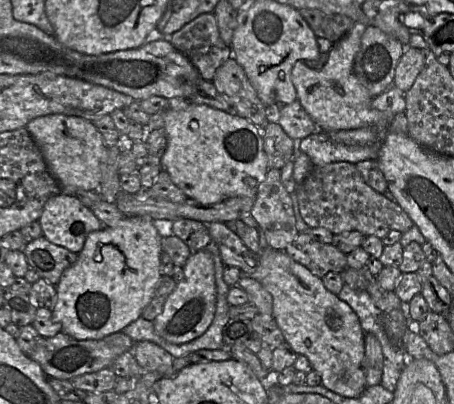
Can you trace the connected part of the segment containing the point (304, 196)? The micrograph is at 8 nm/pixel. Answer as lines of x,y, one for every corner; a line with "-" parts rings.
349,162
314,167
305,181
297,185
295,193
300,214
308,226
326,228
334,235
359,231
365,237
376,236
381,239
390,231
403,233
414,226
413,221
394,200
368,186
355,165

